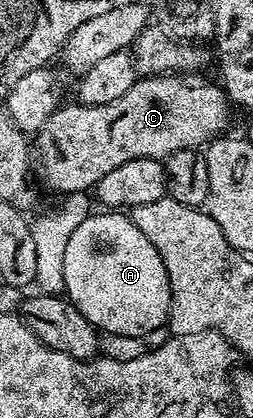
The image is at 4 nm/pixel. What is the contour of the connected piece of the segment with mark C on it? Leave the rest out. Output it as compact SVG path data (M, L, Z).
M156 74L153 76L139 77L133 84L132 88L128 88L128 92L124 92L124 96L120 96L120 100L112 100L112 104L96 104L95 106L84 106L81 104L73 104L74 106L59 105L58 109L52 112L52 116L48 116L48 120L44 120L44 124L38 129L36 135L36 174L42 177L42 182L50 190L55 190L59 196L67 196L70 193L89 191L91 188L97 187L100 180L104 180L104 176L108 176L108 172L112 172L112 168L120 168L120 164L128 164L128 160L136 160L137 158L156 158L164 160L172 152L177 150L197 150L205 147L214 141L215 138L223 137L227 133L226 125L230 122L230 110L232 111L232 103L226 96L226 91L221 85L214 86L189 86L188 83L182 82L181 77L171 76L169 74Z

